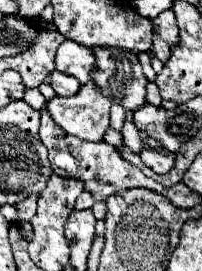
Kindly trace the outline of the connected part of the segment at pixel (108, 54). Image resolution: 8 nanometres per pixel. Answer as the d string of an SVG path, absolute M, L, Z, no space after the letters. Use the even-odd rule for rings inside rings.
M96 48L98 68L92 80L100 90L126 110L138 110L146 104L146 76L136 54L128 50L102 50Z

